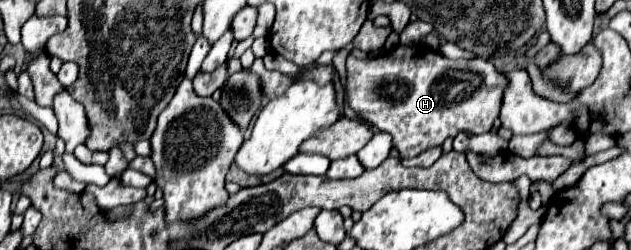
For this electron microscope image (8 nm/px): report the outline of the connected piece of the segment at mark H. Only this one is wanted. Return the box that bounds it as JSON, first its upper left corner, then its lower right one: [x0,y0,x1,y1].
[346,45,506,157]

